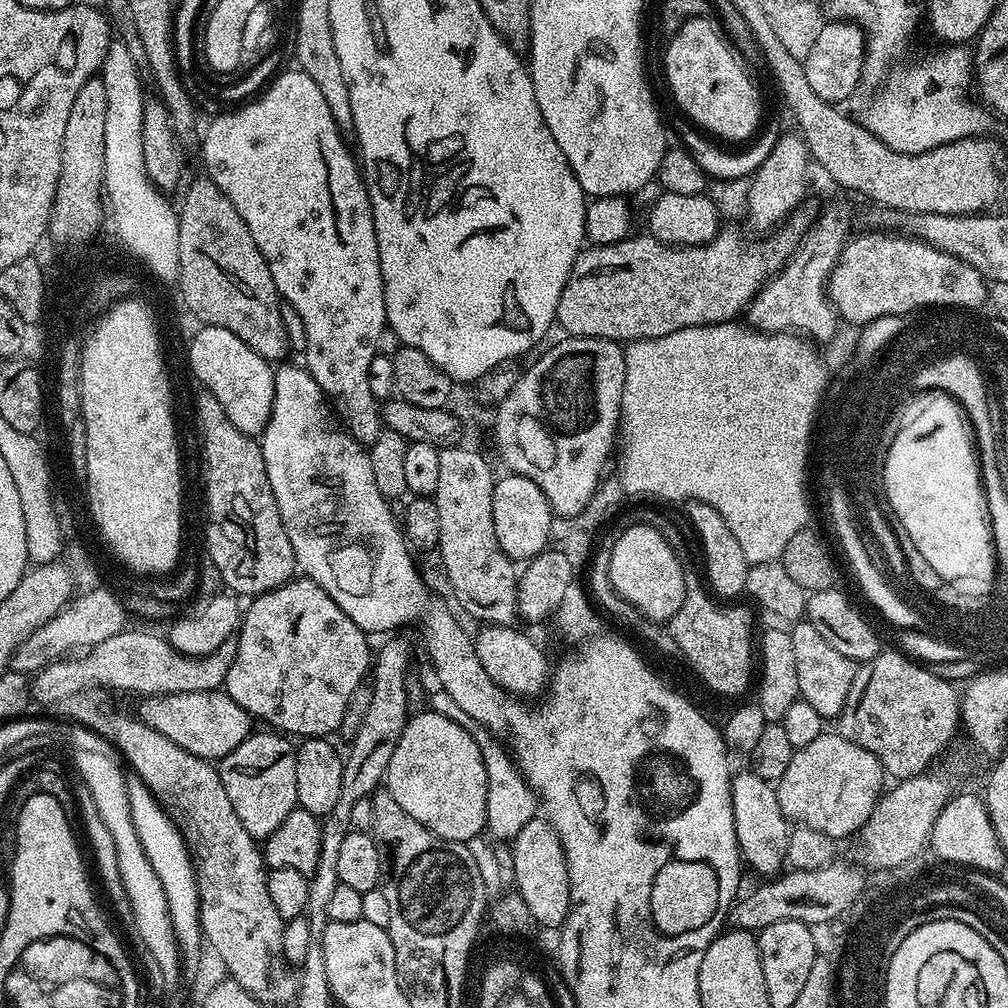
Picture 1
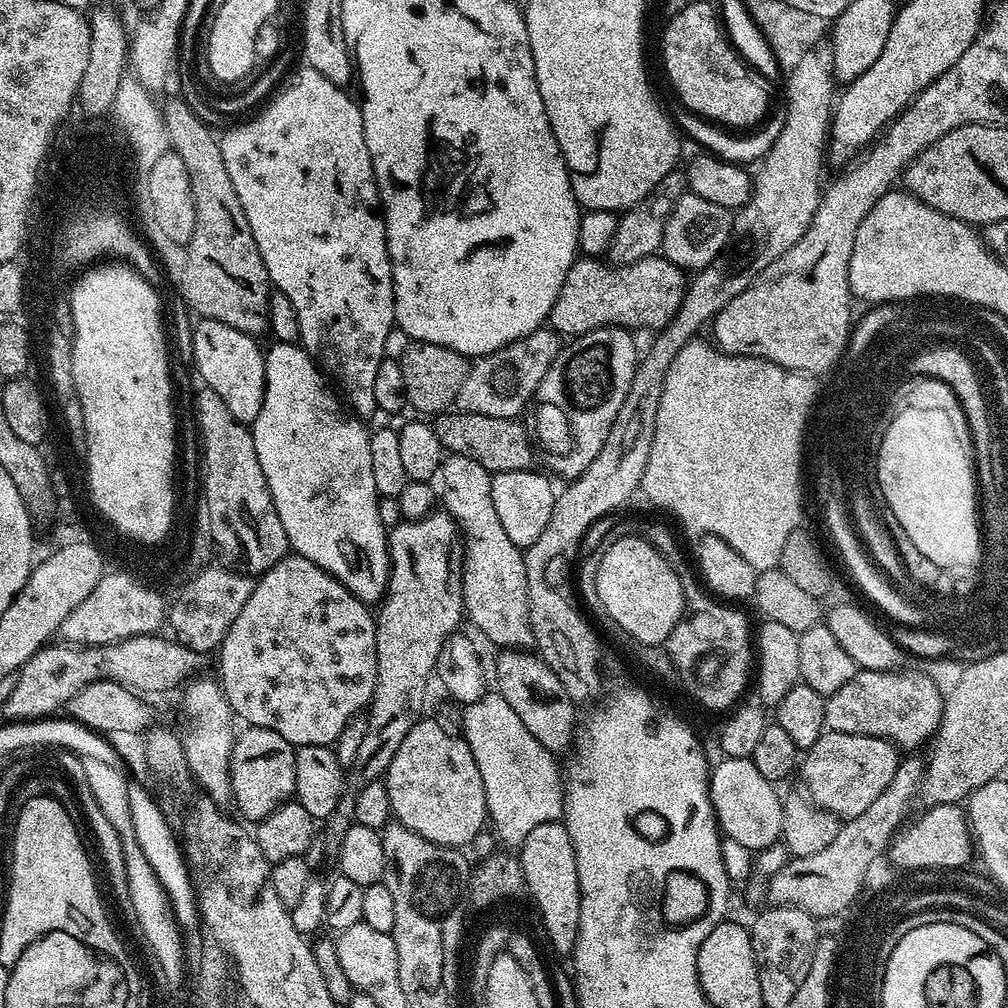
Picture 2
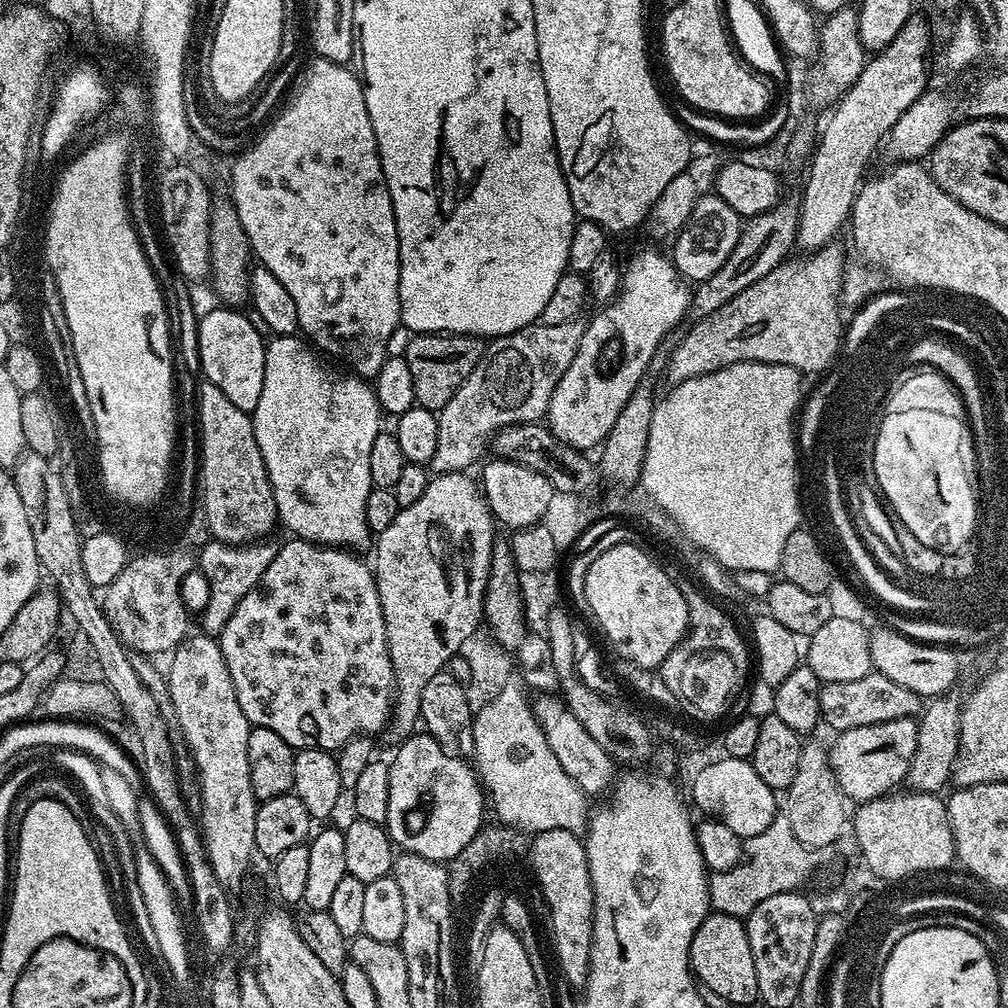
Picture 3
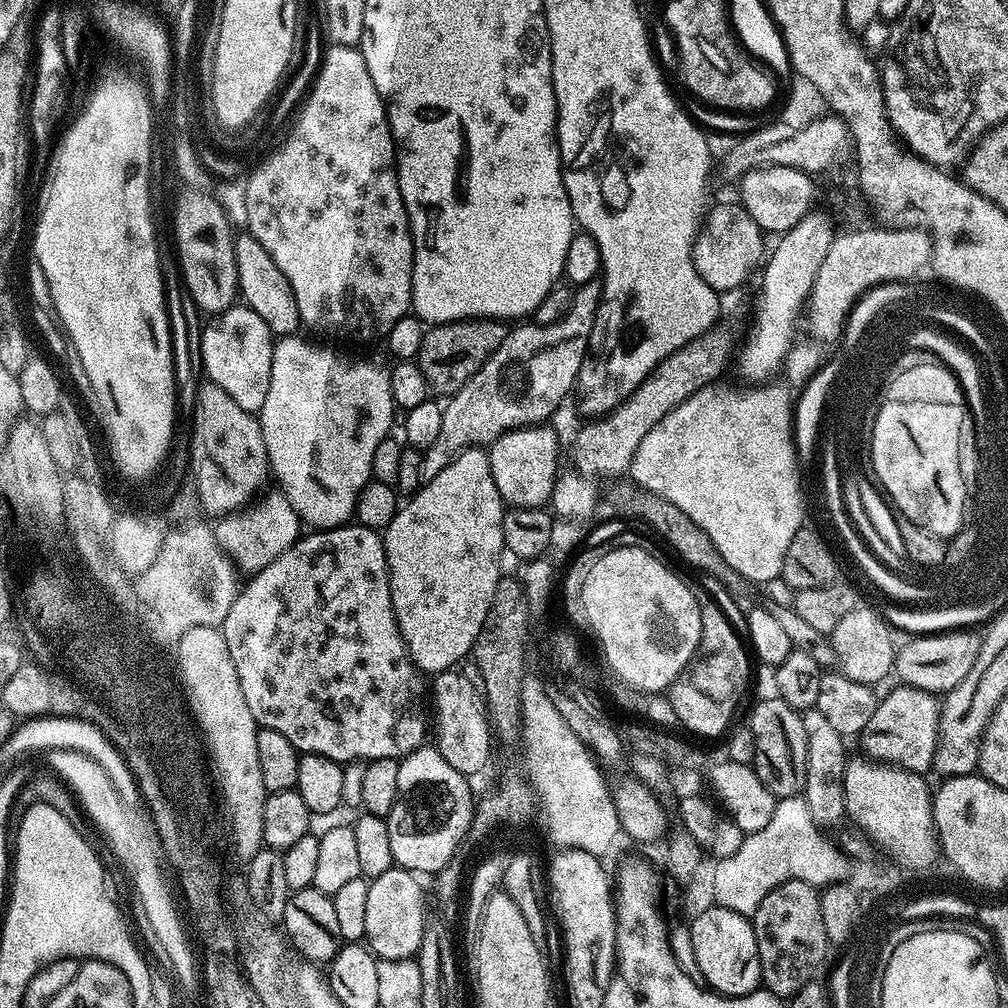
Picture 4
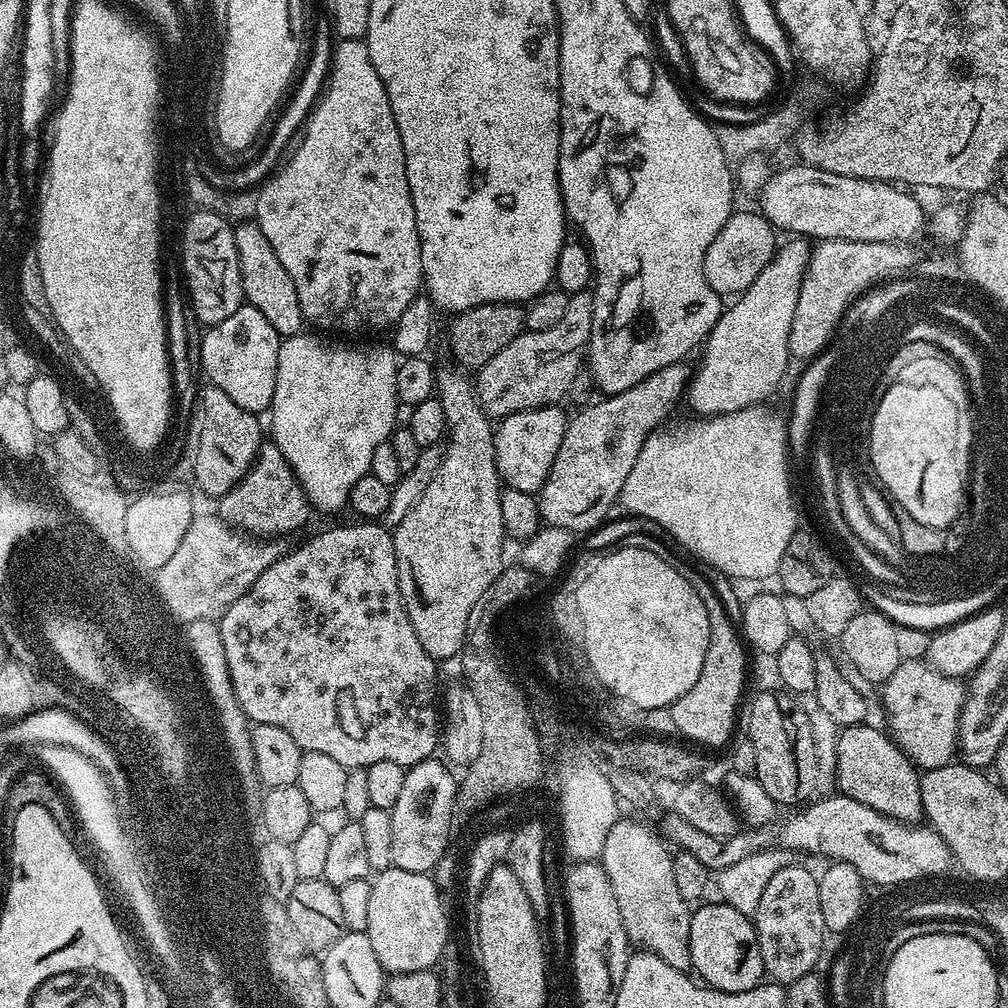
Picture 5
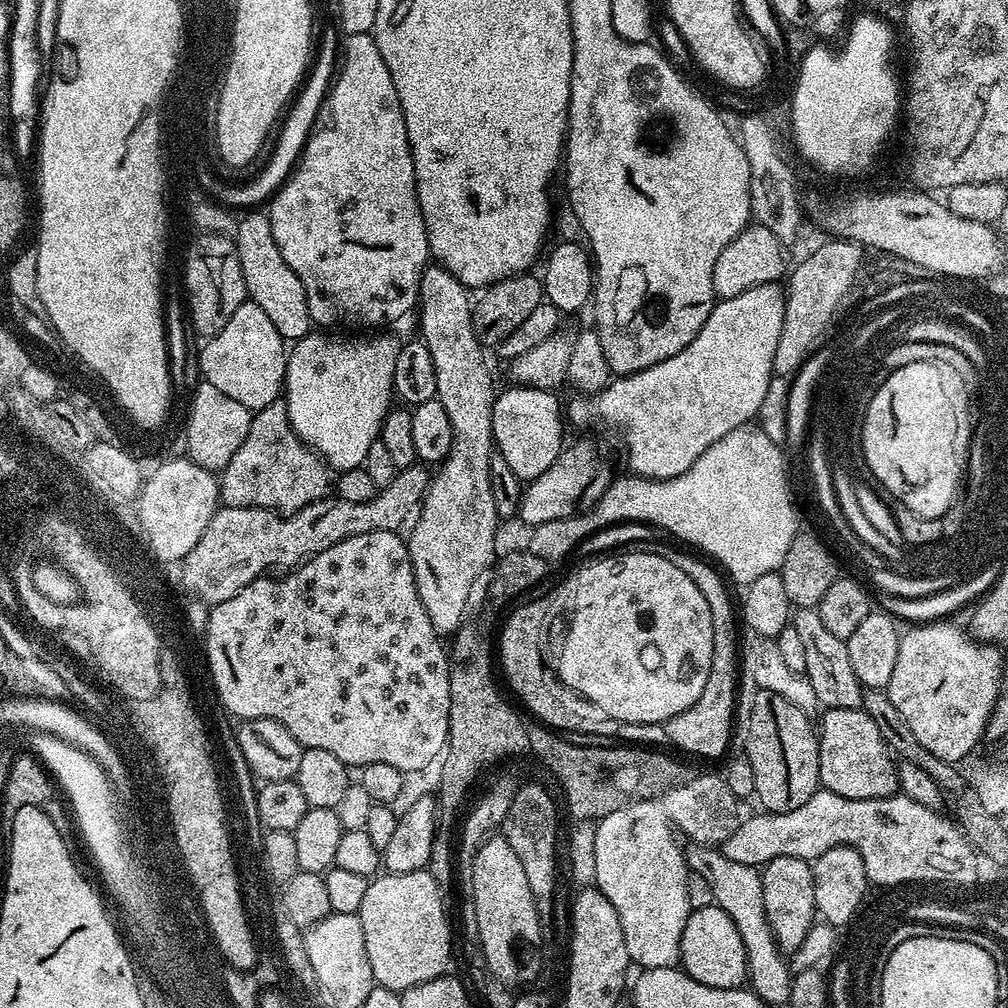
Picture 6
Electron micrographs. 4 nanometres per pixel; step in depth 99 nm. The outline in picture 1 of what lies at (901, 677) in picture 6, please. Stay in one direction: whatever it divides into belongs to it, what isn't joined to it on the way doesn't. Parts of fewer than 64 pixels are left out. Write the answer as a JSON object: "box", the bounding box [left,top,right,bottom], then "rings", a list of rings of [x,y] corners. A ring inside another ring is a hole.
{"box":[774,730,886,838],"rings":[[[826,730],[810,746],[795,749],[790,758],[790,766],[786,766],[786,774],[775,785],[774,795],[780,803],[780,813],[790,822],[805,828],[813,828],[822,834],[833,838],[847,838],[857,835],[863,829],[864,823],[870,818],[876,801],[885,791],[886,773],[884,768],[870,754],[870,750],[862,750],[862,746],[854,746],[846,738],[840,736],[839,731]]]}

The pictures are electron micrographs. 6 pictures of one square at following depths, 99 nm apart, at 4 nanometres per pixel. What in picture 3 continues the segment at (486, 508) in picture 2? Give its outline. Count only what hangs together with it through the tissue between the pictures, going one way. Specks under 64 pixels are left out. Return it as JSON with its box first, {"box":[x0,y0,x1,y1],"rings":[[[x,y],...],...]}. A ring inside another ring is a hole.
{"box":[483,542,558,694],"rings":[[[504,542],[493,544],[492,565],[484,595],[483,623],[496,644],[511,655],[518,672],[524,676],[527,687],[536,694],[552,694],[558,688],[554,658],[550,658],[547,639],[528,627],[528,619],[524,617],[524,596],[520,592],[520,578],[521,573],[516,567],[509,545]]]}

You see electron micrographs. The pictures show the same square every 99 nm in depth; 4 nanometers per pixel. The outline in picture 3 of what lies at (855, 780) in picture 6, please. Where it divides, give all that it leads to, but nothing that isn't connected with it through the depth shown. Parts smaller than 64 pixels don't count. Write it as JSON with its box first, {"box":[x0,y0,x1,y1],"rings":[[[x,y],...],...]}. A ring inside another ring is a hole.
{"box":[850,790,956,876],"rings":[[[900,790],[878,800],[865,800],[857,807],[860,809],[851,817],[850,832],[864,844],[867,859],[877,872],[900,876],[912,869],[947,864],[950,855],[956,854],[948,825],[948,805],[940,798],[931,792]]]}

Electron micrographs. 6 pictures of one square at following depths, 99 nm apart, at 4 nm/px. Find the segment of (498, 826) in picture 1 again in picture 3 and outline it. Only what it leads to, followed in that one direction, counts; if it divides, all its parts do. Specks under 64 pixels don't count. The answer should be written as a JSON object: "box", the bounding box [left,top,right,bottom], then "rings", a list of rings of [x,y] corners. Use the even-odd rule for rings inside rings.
{"box":[473,672,590,834],"rings":[[[514,672],[496,698],[488,702],[484,708],[475,711],[473,750],[478,778],[487,792],[491,807],[492,804],[494,806],[496,818],[507,827],[526,834],[545,832],[550,829],[568,829],[577,834],[581,833],[587,827],[587,819],[590,815],[590,807],[588,808],[586,802],[587,795],[564,772],[560,761],[552,752],[542,725],[537,721],[531,708],[531,701],[526,698],[527,688],[524,676]]]}

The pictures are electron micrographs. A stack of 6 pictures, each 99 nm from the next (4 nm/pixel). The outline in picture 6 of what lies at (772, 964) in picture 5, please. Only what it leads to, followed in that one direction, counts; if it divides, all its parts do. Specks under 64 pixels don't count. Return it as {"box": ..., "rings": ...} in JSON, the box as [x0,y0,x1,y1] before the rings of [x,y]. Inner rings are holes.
{"box":[760,858,818,954],"rings":[[[774,858],[763,865],[760,872],[762,878],[762,902],[766,906],[766,918],[770,922],[770,930],[778,942],[780,951],[793,954],[806,942],[806,934],[810,934],[812,925],[817,923],[818,913],[814,902],[814,874],[812,864],[802,858]]]}

